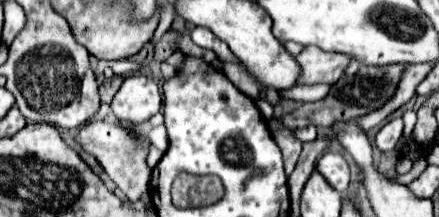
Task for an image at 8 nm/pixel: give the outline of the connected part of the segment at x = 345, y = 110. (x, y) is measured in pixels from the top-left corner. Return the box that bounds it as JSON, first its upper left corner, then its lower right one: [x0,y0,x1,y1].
[272,63,406,175]

